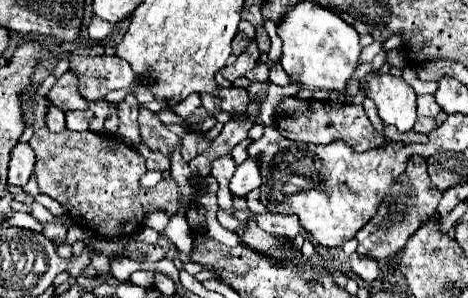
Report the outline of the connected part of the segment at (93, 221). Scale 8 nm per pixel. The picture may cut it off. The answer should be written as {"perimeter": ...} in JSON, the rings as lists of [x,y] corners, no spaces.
{"perimeter":[[[42,114],[38,116],[38,120],[34,118],[34,122],[32,122],[34,136],[30,138],[30,146],[36,154],[36,170],[34,172],[38,176],[40,192],[58,200],[66,208],[70,220],[76,222],[78,226],[84,226],[86,230],[90,230],[92,234],[102,236],[102,238],[122,238],[122,236],[134,234],[142,226],[146,214],[162,210],[162,212],[166,212],[168,218],[172,218],[180,210],[184,210],[184,214],[190,210],[190,206],[186,206],[186,208],[180,206],[180,200],[182,200],[180,188],[172,176],[160,180],[154,188],[144,188],[140,184],[140,176],[146,172],[144,156],[140,152],[134,152],[134,148],[130,148],[116,136],[106,138],[104,134],[92,132],[92,130],[86,130],[86,132],[62,130],[60,134],[54,134],[44,124],[46,122],[42,120]]]}

